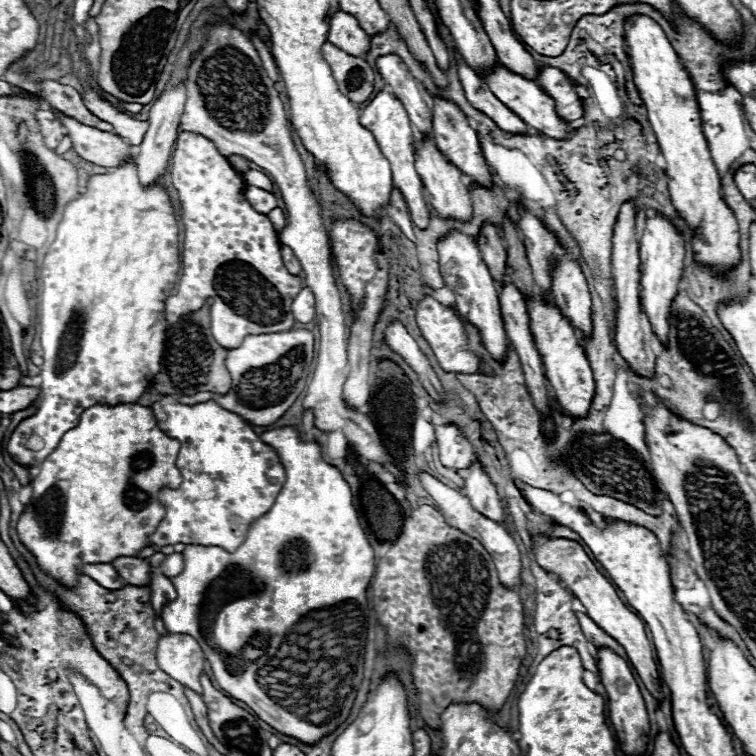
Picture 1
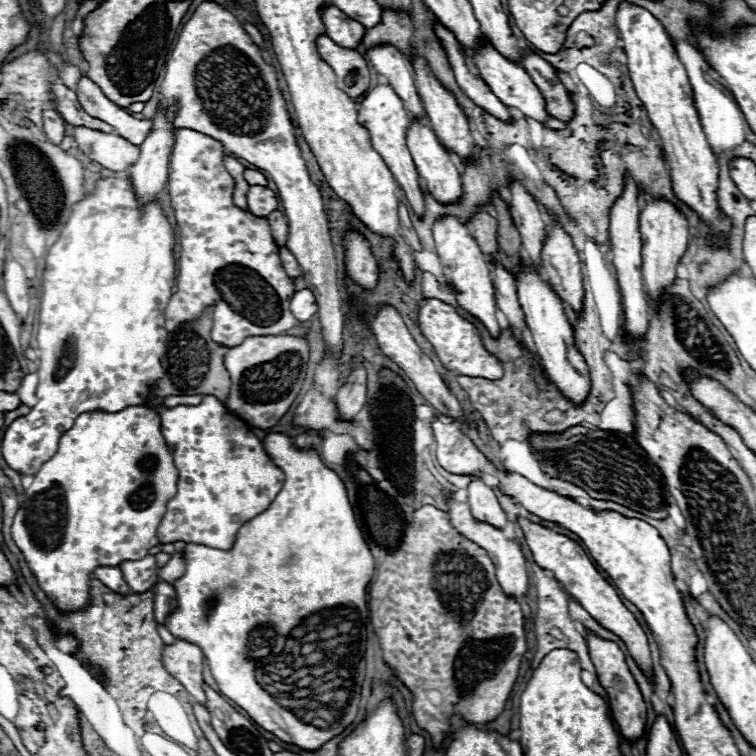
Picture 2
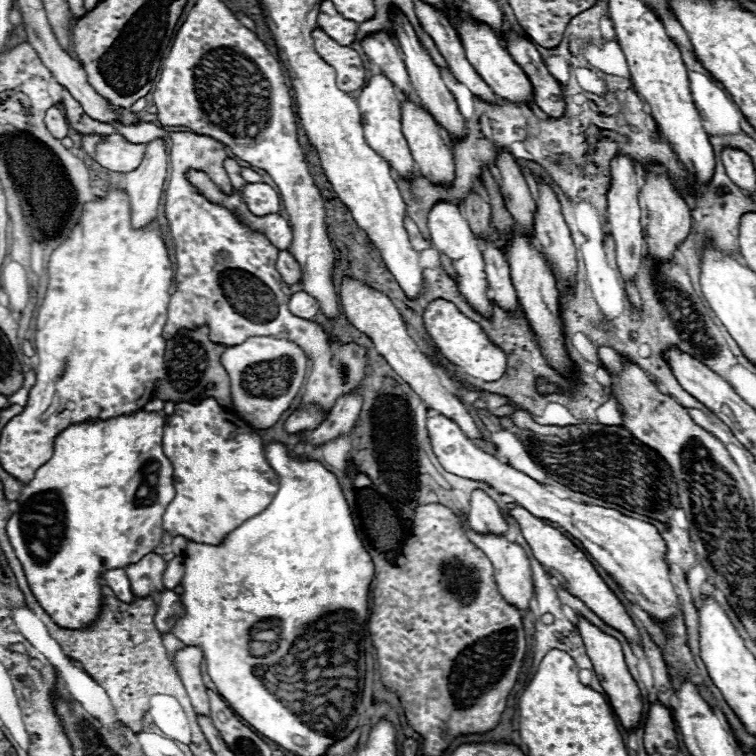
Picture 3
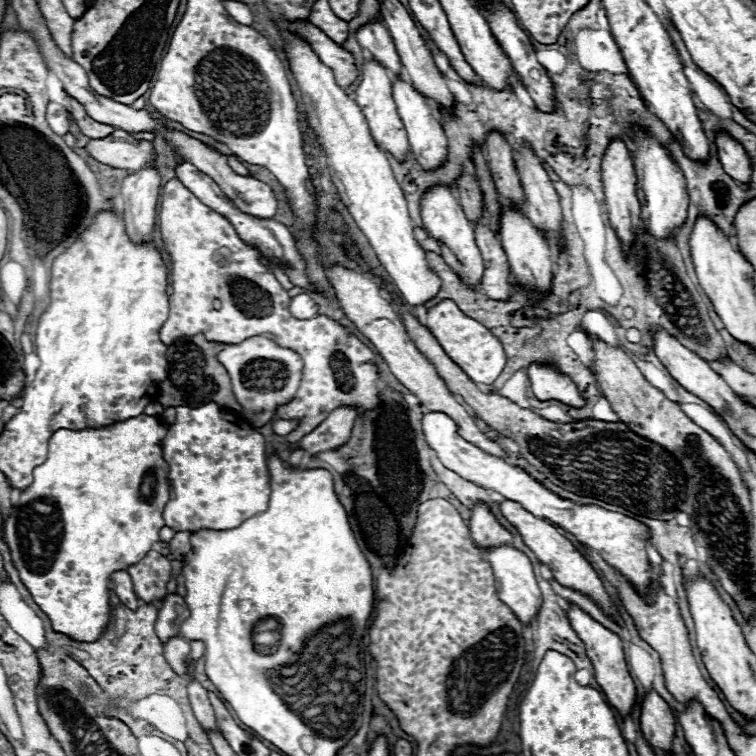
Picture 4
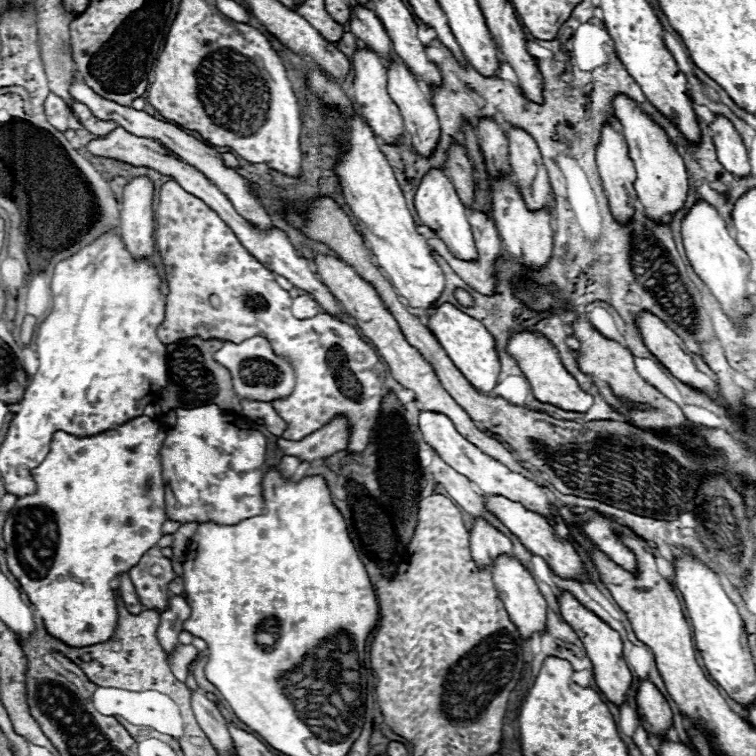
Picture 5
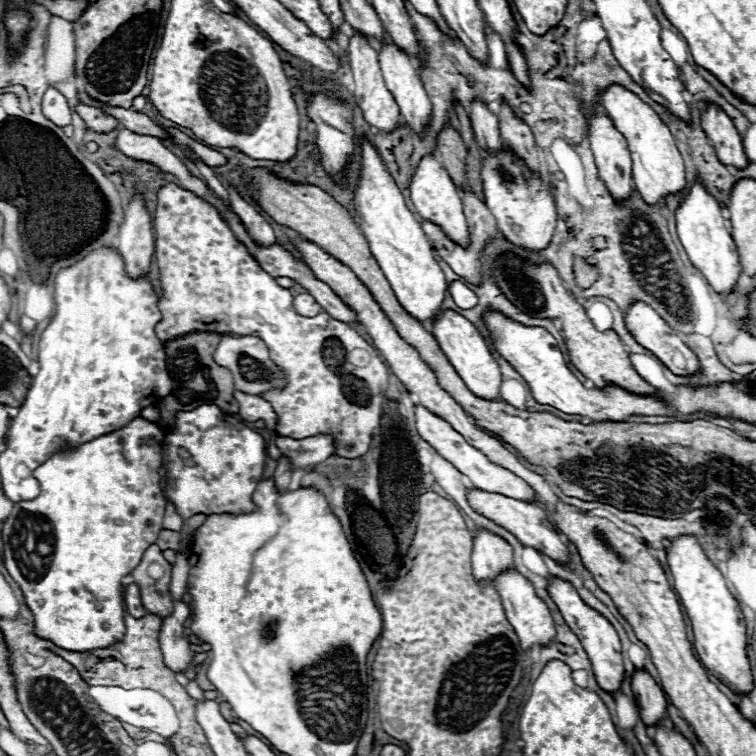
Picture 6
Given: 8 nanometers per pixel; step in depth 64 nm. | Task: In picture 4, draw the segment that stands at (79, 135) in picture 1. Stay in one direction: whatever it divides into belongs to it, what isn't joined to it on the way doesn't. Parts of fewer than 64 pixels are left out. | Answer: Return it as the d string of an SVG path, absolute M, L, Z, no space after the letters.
M114 130L106 138L90 140L86 150L98 162L124 170L140 170L150 162L152 156L156 156L152 142L136 140L124 130Z

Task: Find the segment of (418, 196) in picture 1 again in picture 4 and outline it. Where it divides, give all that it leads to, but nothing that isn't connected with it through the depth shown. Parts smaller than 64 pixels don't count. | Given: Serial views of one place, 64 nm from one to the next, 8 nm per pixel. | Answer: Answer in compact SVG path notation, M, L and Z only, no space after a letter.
M368 58L362 62L360 66L360 84L358 88L354 90L356 94L356 102L368 122L368 128L370 128L370 134L372 138L376 140L376 144L384 150L384 152L390 152L394 154L398 160L406 158L406 152L410 150L408 146L408 138L406 138L406 130L404 130L404 124L398 116L398 110L396 110L396 104L392 100L392 78L388 76L388 70L386 66L382 66L380 62Z

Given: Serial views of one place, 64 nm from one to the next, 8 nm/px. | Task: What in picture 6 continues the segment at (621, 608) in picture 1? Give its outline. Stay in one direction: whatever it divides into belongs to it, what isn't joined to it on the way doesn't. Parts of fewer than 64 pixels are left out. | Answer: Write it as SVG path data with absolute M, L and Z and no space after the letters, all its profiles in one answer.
M468 488L468 502L470 506L490 518L492 522L496 522L498 526L506 528L508 532L512 532L522 544L526 546L532 546L544 554L548 554L550 558L566 564L568 562L568 554L566 554L566 548L564 544L560 542L560 536L558 532L554 530L554 526L550 524L548 520L548 512L536 504L530 504L530 502L522 502L522 500L516 500L516 498L508 498L508 496L502 496L502 494L492 494L492 492L484 492L484 490L478 490L478 488Z

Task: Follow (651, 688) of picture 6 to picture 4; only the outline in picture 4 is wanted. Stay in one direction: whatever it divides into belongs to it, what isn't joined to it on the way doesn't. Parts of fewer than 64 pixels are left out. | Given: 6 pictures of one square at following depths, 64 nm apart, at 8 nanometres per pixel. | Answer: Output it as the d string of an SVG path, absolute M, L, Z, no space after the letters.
M648 690L640 710L640 728L648 744L654 750L662 750L664 754L670 754L674 726L676 726L676 718L672 708L656 694L656 690Z

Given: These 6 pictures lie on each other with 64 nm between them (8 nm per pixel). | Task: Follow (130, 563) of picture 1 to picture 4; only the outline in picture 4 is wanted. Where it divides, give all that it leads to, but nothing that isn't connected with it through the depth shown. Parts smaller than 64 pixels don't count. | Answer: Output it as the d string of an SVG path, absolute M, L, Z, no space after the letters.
M154 550L142 558L142 562L126 570L132 578L134 592L142 602L162 602L168 596L166 584L172 578L170 560Z

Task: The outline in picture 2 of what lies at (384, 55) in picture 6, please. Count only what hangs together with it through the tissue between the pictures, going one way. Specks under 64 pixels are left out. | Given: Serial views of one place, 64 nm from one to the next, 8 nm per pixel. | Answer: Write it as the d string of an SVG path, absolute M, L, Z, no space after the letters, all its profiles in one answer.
M412 118L408 130L406 130L406 142L408 142L408 150L414 158L418 176L422 180L422 184L432 192L432 196L440 202L452 202L462 194L462 184L460 184L460 172L454 164L454 158L450 156L450 152L442 146L442 142L436 138L434 130L428 126L428 122Z

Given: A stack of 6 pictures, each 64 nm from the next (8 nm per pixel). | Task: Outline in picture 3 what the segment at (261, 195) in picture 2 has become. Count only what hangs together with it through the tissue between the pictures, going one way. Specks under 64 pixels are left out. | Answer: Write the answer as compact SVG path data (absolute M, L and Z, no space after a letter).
M246 182L242 188L242 200L256 216L268 216L280 212L280 198L276 190L264 182Z

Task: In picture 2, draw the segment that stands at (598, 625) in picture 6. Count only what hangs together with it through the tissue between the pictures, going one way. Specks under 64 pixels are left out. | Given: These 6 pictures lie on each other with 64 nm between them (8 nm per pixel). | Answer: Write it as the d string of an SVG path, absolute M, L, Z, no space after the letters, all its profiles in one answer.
M586 630L586 644L588 644L588 650L590 650L590 658L592 658L592 664L596 668L598 680L608 694L610 714L612 714L614 722L618 724L620 734L628 740L638 740L644 734L644 728L646 728L646 704L644 704L644 698L638 690L638 684L634 682L634 676L630 674L630 670L626 666L624 652L620 650L620 646L616 642L604 640L590 630Z

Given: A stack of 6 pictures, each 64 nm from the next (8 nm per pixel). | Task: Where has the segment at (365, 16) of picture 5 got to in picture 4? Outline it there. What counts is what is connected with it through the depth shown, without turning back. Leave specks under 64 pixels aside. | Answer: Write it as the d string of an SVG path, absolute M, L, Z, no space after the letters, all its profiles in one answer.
M366 22L356 30L358 44L368 50L380 64L384 64L394 76L400 74L400 58L396 52L396 46L390 38L390 32L382 22Z

